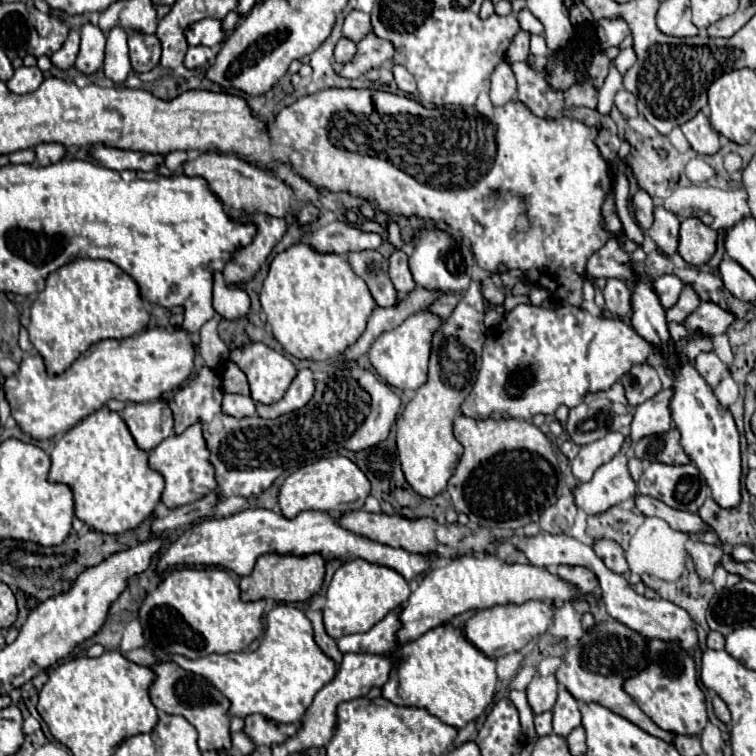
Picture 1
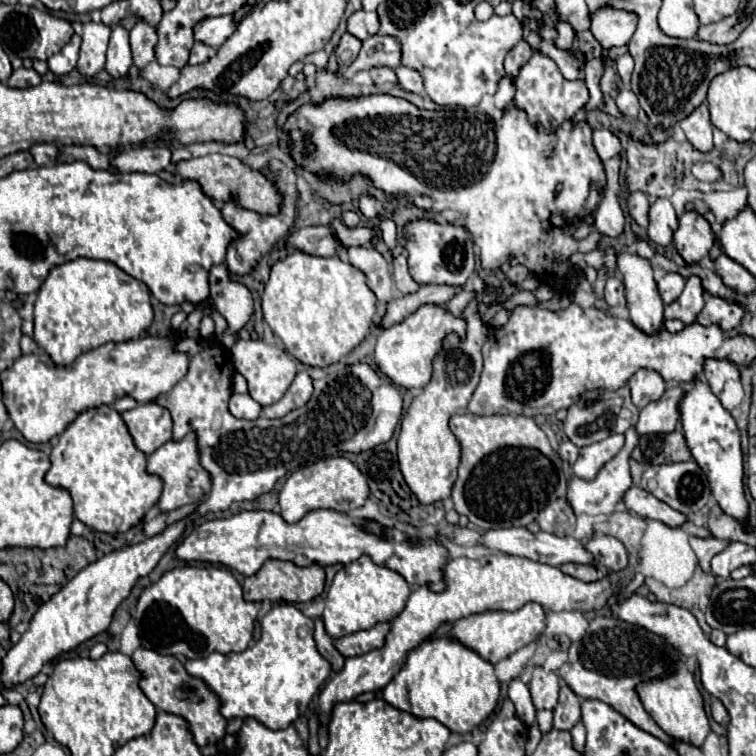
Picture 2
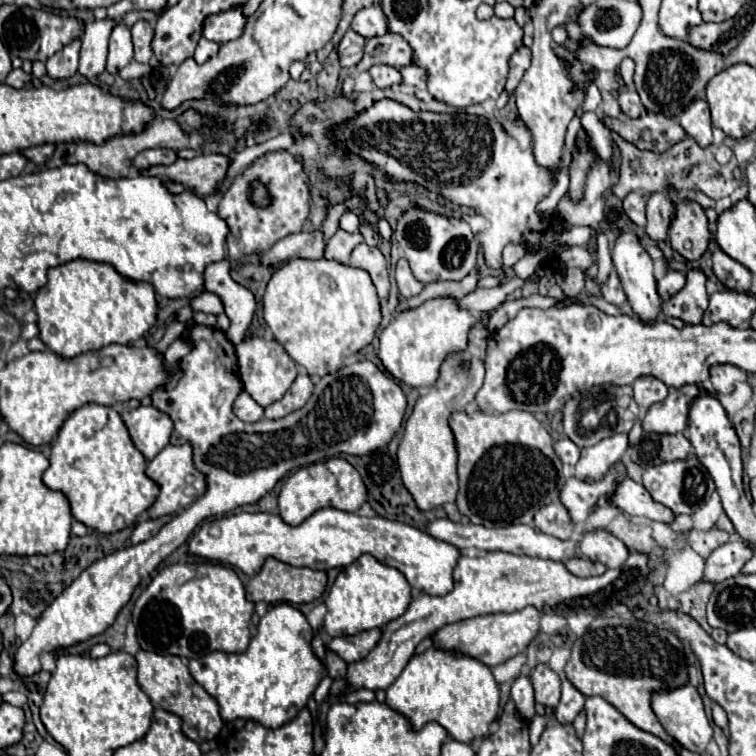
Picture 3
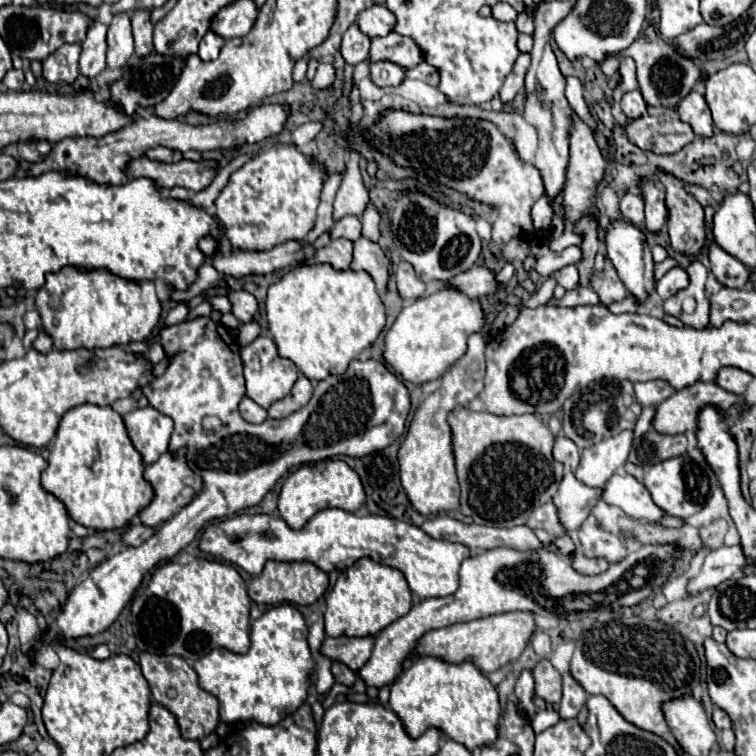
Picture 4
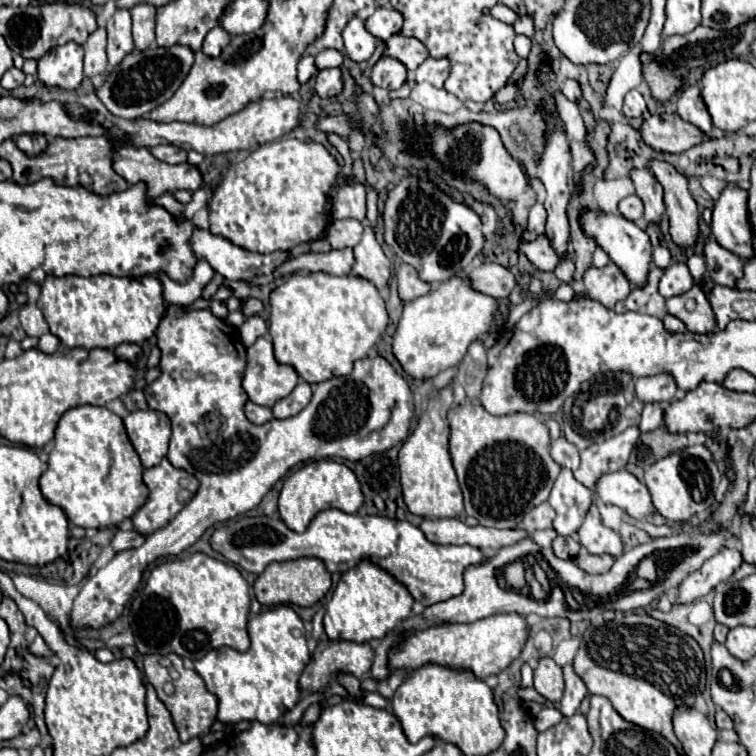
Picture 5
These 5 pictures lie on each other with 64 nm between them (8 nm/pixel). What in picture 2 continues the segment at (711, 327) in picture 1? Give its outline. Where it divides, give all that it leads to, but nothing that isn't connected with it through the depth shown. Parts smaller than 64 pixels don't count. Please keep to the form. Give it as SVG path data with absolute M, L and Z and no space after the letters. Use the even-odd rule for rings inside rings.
M706 294L706 306L698 314L696 322L698 324L720 324L720 328L724 328L728 332L740 324L744 314L746 314L746 310L740 302Z

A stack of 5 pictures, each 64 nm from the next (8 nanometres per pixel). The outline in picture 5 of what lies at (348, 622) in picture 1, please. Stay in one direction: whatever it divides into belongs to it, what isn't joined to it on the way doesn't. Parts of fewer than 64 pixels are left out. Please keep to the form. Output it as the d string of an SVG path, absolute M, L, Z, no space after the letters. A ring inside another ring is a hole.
M362 560L356 568L342 574L324 614L324 632L330 640L348 640L356 644L364 644L374 638L382 640L410 616L412 604L414 600L408 596L408 590L402 584L396 584L392 576Z

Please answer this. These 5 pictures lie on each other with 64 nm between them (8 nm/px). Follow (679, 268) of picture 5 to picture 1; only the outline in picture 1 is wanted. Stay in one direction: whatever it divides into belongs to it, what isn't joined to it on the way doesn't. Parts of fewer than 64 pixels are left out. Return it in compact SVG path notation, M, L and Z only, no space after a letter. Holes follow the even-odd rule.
M666 274L666 276L660 276L654 280L654 290L656 290L660 304L664 308L672 308L676 304L682 288L684 288L682 280L678 276L672 276L672 274Z

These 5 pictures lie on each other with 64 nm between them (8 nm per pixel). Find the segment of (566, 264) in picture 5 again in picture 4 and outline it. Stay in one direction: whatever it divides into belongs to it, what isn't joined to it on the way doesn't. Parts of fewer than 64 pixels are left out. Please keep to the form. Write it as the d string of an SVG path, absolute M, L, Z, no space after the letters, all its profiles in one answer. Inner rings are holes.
M574 264L564 266L564 268L560 268L558 272L554 272L554 278L556 278L556 282L558 282L560 286L564 286L566 290L572 290L572 288L578 286L578 270L576 270Z

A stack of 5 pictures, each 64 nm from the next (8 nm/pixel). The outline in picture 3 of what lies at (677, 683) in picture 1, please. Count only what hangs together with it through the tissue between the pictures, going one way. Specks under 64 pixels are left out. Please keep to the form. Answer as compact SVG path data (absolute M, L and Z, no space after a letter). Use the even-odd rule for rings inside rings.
M684 686L684 688L678 688L676 692L656 692L656 696L652 696L652 710L656 712L658 720L666 728L666 732L672 738L676 738L686 750L696 752L696 754L706 752L706 746L712 740L712 726L706 718L702 698L696 688Z

